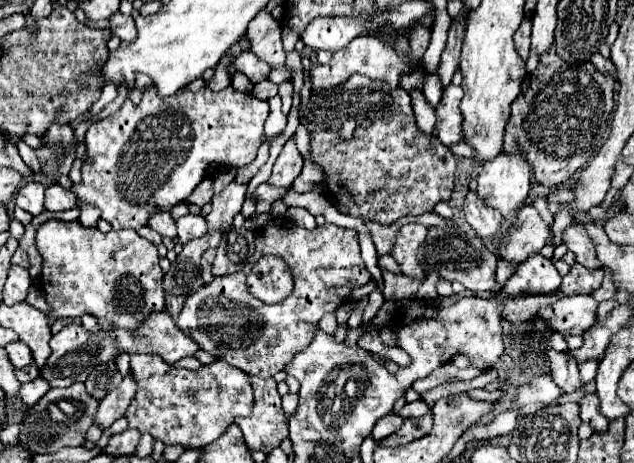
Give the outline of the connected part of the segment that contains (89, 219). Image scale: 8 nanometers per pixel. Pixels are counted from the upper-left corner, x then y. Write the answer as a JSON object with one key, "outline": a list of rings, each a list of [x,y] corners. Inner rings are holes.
{"outline":[[[83,202],[78,220],[85,227],[96,227],[100,216],[101,213],[98,208]]]}

